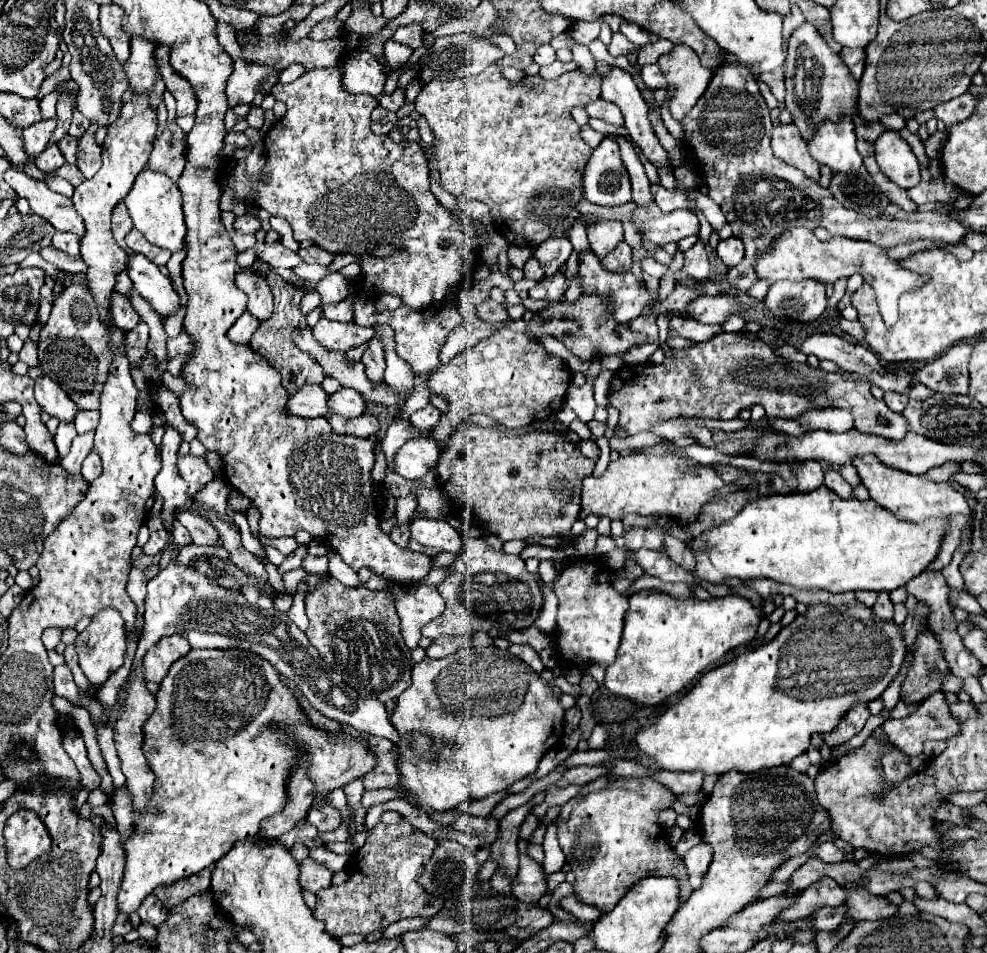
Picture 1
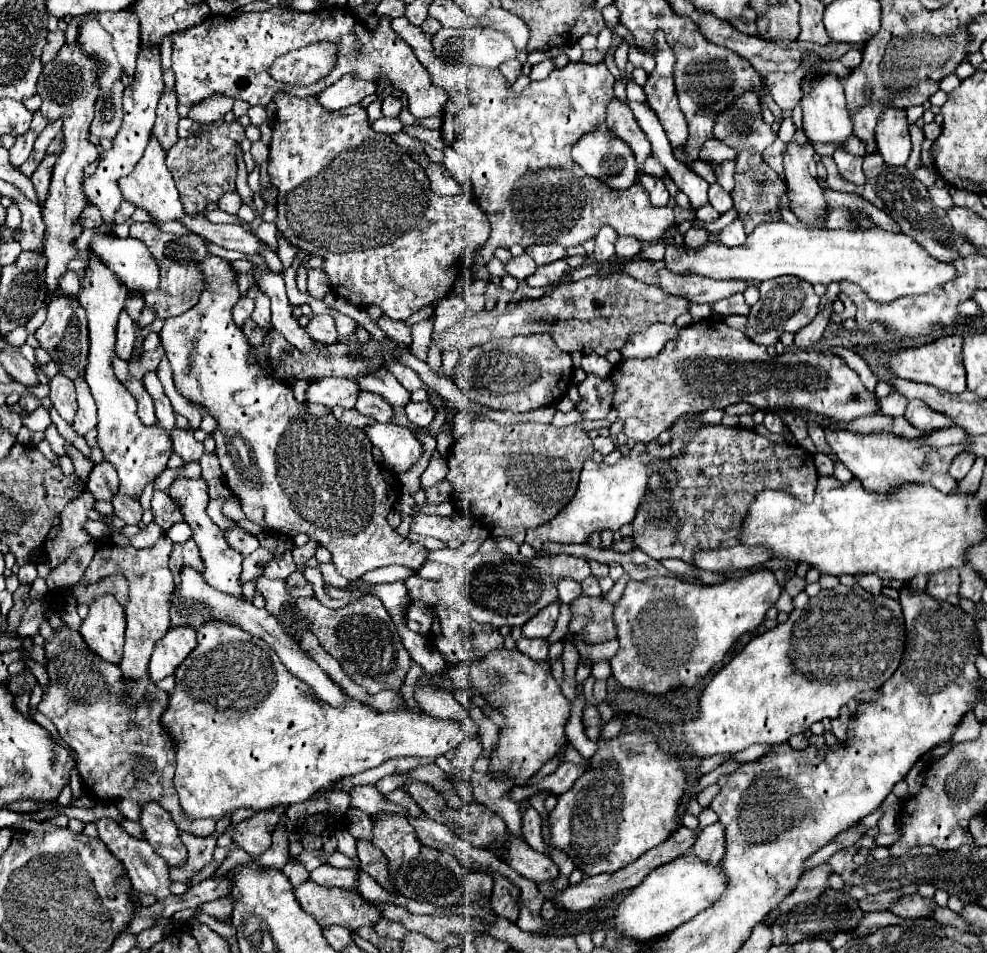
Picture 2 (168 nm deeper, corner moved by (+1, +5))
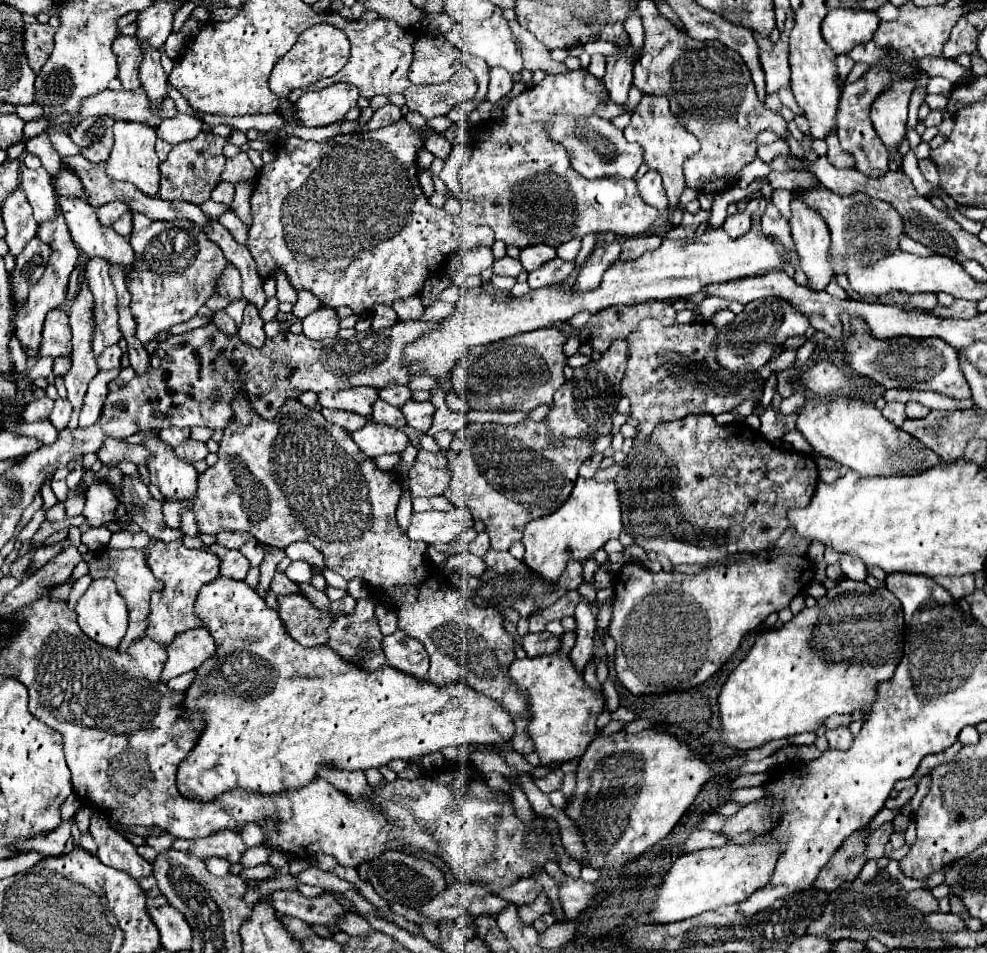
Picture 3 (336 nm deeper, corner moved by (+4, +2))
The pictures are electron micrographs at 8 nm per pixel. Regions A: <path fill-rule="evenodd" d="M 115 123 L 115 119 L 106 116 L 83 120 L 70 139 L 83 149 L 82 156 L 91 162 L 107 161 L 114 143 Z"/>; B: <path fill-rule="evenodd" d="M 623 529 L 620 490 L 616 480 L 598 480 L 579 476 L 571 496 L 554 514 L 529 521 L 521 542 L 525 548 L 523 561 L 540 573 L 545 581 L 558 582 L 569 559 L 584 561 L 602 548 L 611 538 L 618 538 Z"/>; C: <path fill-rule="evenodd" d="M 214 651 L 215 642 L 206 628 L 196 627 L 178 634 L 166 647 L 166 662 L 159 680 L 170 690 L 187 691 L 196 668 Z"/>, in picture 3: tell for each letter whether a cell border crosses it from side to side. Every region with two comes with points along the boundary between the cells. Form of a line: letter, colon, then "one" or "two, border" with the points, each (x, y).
A: one
B: one
C: two, border (193, 671), (181, 673), (165, 682)

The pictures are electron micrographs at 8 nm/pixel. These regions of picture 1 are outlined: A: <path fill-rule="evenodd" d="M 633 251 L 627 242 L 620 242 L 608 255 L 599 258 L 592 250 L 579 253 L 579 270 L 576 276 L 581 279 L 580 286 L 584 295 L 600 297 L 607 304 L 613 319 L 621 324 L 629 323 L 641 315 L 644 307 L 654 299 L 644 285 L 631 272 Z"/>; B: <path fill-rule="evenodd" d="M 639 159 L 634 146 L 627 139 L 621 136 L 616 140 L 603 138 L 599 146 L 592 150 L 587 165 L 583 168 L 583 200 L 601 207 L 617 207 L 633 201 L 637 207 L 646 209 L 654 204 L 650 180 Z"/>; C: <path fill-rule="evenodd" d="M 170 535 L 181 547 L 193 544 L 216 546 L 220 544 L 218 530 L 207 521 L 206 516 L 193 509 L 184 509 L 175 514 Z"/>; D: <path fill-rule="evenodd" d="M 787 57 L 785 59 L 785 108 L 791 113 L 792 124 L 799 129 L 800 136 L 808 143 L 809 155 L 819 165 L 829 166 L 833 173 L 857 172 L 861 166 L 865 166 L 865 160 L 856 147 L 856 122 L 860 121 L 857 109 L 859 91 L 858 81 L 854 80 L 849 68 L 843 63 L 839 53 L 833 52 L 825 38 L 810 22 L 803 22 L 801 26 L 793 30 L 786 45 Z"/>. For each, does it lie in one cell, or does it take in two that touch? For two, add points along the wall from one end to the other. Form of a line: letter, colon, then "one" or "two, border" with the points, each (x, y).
A: two, border (600, 258), (599, 264), (608, 271), (619, 273), (630, 271)
B: two, border (616, 140), (620, 158), (629, 176), (632, 200)
C: two, border (175, 515), (176, 519), (188, 532), (189, 538), (192, 541)
D: two, border (855, 123), (846, 116), (837, 122), (826, 120), (813, 132), (812, 137), (807, 142)

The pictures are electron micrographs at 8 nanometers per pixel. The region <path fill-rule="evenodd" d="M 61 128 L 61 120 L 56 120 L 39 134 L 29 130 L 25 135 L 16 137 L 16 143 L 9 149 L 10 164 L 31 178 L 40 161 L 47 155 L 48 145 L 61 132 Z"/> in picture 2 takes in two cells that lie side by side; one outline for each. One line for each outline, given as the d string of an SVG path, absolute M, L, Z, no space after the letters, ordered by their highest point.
M56 120L56 122L47 125L45 129L38 134L38 138L36 138L30 156L28 156L28 160L26 160L22 166L19 166L19 170L23 172L24 176L31 178L31 175L34 174L40 161L47 155L48 145L50 145L54 137L61 132L61 128L61 120Z
M28 131L25 135L16 137L16 143L9 149L10 164L16 168L22 166L28 160L38 134Z

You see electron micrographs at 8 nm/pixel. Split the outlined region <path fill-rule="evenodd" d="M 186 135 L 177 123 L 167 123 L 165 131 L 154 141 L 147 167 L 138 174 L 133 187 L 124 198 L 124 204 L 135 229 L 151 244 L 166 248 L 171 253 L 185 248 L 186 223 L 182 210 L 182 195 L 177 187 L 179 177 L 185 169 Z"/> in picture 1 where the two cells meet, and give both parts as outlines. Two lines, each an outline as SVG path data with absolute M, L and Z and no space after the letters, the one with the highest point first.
M167 123L165 131L154 141L147 167L161 171L161 175L168 176L177 185L187 163L186 148L183 130L177 123Z
M145 167L134 180L133 187L124 198L124 204L135 229L151 244L166 248L171 253L185 248L186 223L182 210L182 195L179 187L161 171Z

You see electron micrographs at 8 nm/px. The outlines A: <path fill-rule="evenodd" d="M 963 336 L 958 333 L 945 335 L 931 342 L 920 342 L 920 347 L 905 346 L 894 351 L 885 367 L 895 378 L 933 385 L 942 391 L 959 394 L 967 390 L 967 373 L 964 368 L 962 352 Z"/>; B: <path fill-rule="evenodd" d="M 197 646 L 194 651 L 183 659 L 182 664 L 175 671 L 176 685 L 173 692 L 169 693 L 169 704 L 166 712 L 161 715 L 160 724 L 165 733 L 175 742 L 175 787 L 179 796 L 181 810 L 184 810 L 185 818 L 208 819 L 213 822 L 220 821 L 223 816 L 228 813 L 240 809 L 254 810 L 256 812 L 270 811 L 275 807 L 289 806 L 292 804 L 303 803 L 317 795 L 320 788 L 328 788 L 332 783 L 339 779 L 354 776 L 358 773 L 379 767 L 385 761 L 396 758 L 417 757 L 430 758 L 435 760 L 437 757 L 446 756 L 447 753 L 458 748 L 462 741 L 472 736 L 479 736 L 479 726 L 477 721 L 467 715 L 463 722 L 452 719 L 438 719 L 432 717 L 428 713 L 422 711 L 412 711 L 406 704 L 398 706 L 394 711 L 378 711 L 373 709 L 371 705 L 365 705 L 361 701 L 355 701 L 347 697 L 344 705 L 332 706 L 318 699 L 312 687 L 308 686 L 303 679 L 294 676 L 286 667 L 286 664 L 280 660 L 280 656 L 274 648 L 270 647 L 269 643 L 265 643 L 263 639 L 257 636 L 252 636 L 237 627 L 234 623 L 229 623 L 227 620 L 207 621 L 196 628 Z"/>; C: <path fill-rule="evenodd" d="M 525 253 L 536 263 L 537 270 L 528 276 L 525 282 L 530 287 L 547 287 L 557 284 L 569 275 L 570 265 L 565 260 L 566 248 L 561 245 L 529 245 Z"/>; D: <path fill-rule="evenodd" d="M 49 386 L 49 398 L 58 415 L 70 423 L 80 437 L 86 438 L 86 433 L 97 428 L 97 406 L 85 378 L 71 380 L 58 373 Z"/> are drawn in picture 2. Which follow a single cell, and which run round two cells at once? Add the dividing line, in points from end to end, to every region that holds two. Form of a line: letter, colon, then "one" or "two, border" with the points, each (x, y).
A: one
B: one
C: two, border (564, 258), (550, 262), (537, 266)
D: two, border (73, 380), (77, 409), (71, 424)

